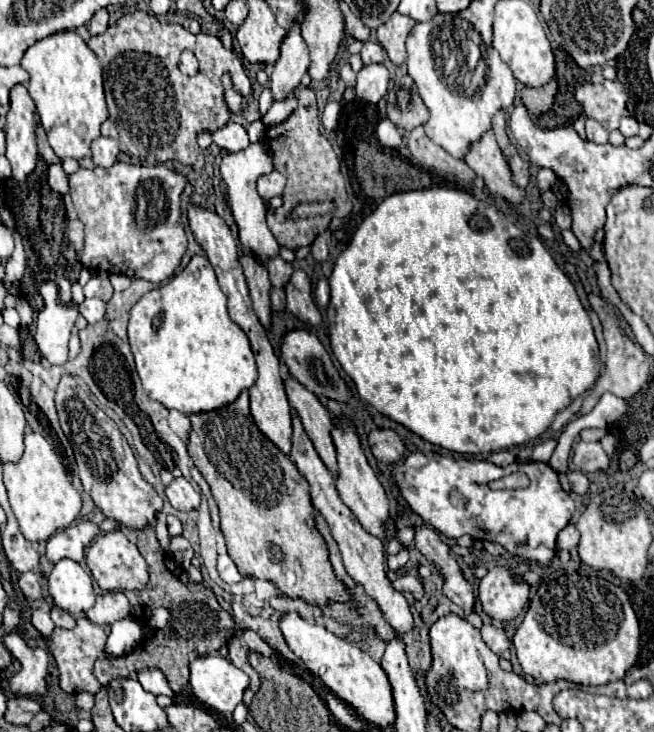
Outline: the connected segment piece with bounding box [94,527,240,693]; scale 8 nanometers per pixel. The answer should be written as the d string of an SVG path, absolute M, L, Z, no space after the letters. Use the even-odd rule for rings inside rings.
M146 527L142 531L128 529L128 537L132 537L132 543L144 553L144 559L152 567L152 581L144 591L132 591L132 601L152 601L154 607L166 607L170 611L170 621L166 629L158 629L154 637L144 639L142 645L138 645L132 653L126 657L118 657L114 661L98 659L94 663L94 675L102 685L108 685L114 677L132 677L134 671L140 671L142 667L158 667L168 677L168 683L174 693L180 693L188 685L188 665L200 657L216 653L222 645L228 643L230 637L238 633L238 625L232 619L232 615L220 607L216 601L212 589L198 583L190 583L184 569L174 563L172 557L160 547L154 527Z

